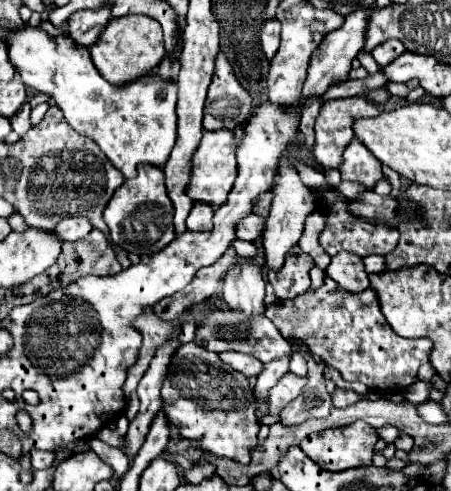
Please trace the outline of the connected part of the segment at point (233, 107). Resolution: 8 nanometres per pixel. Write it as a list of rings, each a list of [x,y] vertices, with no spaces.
[[[222,51],[214,61],[214,75],[204,105],[204,129],[234,129],[248,121],[252,111],[252,97],[234,77],[234,71]]]

